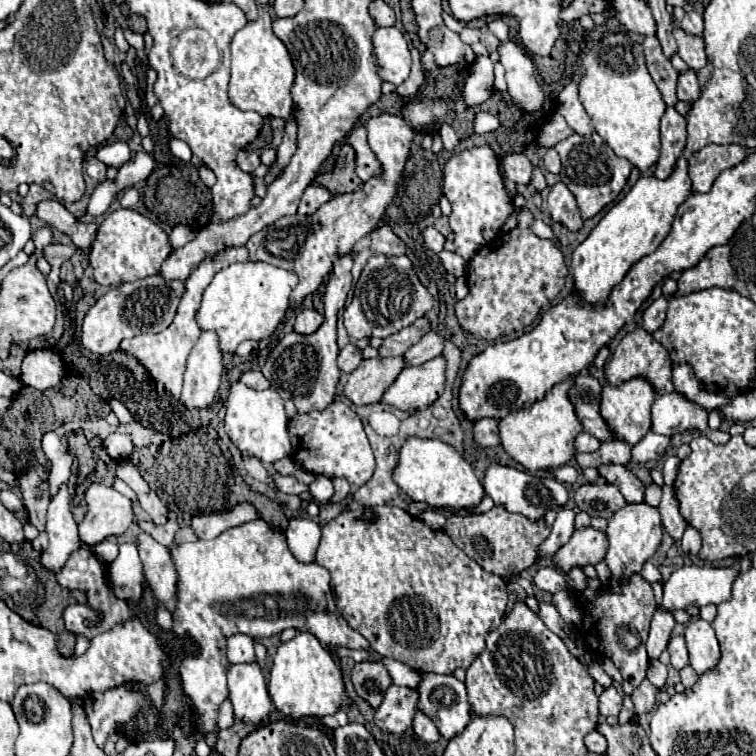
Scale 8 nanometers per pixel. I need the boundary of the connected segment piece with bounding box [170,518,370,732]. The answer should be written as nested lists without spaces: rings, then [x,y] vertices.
[[[262,518],[240,524],[226,530],[214,540],[172,544],[172,560],[178,568],[178,604],[172,612],[174,632],[180,638],[192,640],[198,646],[196,656],[186,656],[180,664],[180,678],[184,692],[194,700],[195,728],[199,732],[216,730],[218,706],[228,698],[227,672],[231,664],[226,657],[226,640],[234,634],[246,634],[252,638],[270,638],[286,628],[312,632],[322,644],[344,648],[370,648],[368,640],[346,624],[346,618],[338,612],[336,600],[330,588],[330,574],[318,562],[298,562],[288,548],[286,534],[278,528],[270,528]]]

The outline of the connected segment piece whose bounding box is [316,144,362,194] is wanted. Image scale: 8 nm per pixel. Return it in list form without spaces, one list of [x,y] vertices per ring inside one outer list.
[[[342,144],[340,148],[346,148],[346,154],[340,154],[336,158],[334,170],[330,174],[316,176],[316,182],[328,188],[332,194],[354,192],[362,186],[362,180],[354,174],[354,148],[350,144]]]

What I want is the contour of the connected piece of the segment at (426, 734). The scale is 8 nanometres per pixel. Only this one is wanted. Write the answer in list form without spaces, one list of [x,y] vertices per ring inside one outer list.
[[[416,712],[416,716],[414,716],[414,732],[416,732],[422,740],[426,740],[428,744],[442,740],[442,736],[440,736],[438,728],[434,726],[434,722],[432,722],[426,714],[422,714],[422,712]]]

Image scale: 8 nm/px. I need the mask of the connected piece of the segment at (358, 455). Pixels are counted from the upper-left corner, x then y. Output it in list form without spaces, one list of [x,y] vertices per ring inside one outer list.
[[[336,400],[322,412],[300,414],[290,420],[288,434],[292,442],[292,458],[312,474],[326,478],[346,478],[354,488],[360,488],[374,474],[374,454],[358,414],[344,402]]]

